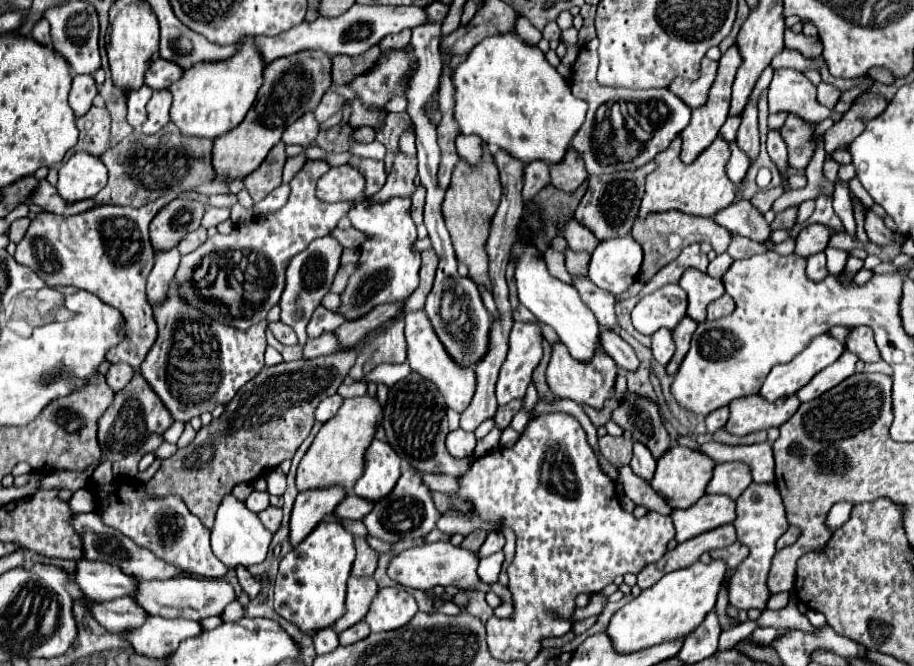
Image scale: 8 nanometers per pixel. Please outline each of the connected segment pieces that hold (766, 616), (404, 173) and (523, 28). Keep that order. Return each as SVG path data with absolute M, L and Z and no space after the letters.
M790 590L790 600L782 610L776 612L762 612L756 621L758 626L772 626L772 628L798 628L804 632L812 632L814 626L808 622L804 614L798 610L798 598Z
M398 154L394 160L394 168L386 178L386 184L366 202L380 204L382 200L390 200L394 196L412 196L412 192L416 190L414 178L416 178L416 160L406 158L404 154Z
M518 16L516 32L518 32L518 36L520 36L524 42L528 42L528 44L538 44L540 38L542 38L540 30L536 30L524 16Z

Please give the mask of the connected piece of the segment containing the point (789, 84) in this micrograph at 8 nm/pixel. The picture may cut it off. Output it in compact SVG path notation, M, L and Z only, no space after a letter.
M794 68L774 70L772 84L768 88L768 106L770 112L792 112L808 123L819 123L824 118L838 122L842 114L832 112L816 100L816 86Z

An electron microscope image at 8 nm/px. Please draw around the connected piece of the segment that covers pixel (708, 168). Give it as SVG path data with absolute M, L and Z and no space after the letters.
M678 134L674 138L674 144L670 144L666 152L654 156L656 168L646 176L646 194L642 198L642 206L638 212L640 218L644 218L650 212L664 212L672 208L682 210L686 214L708 218L714 212L726 208L734 200L734 184L730 184L726 176L726 160L730 160L730 142L718 136L704 152L698 154L698 158L692 164L684 164L680 160L680 146L682 138Z

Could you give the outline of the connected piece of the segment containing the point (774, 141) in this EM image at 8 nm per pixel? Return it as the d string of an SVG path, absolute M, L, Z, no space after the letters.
M780 128L768 132L766 146L768 146L768 154L770 154L770 158L776 162L776 166L778 166L780 170L784 170L784 168L788 166L788 160L786 160L786 142L784 142L782 136L780 136Z

